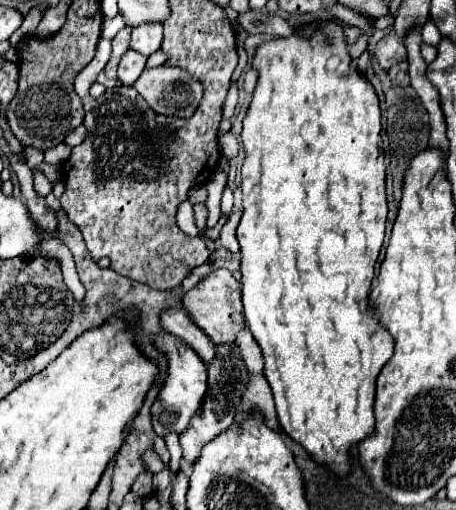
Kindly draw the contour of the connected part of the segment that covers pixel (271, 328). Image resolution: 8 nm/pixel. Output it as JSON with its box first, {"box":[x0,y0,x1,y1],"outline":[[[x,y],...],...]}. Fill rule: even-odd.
{"box":[237,21,395,477],"outline":[[[339,21],[331,23],[315,23],[317,31],[311,39],[303,35],[293,35],[289,39],[273,39],[263,43],[257,49],[253,59],[253,67],[259,71],[259,81],[253,93],[253,101],[249,105],[247,117],[243,121],[241,141],[245,145],[247,159],[241,169],[241,189],[243,189],[243,217],[237,227],[237,241],[241,247],[241,299],[249,329],[263,351],[263,375],[271,385],[277,419],[281,429],[299,443],[317,463],[325,463],[331,473],[339,473],[341,477],[351,473],[351,451],[369,435],[375,433],[375,379],[383,365],[391,359],[395,341],[383,329],[379,317],[369,311],[369,291],[375,275],[375,261],[379,257],[379,249],[385,237],[387,223],[387,197],[385,197],[385,163],[383,163],[383,147],[381,147],[381,109],[379,99],[371,83],[355,71],[355,63],[347,53],[347,43],[343,37],[343,29]]]}

